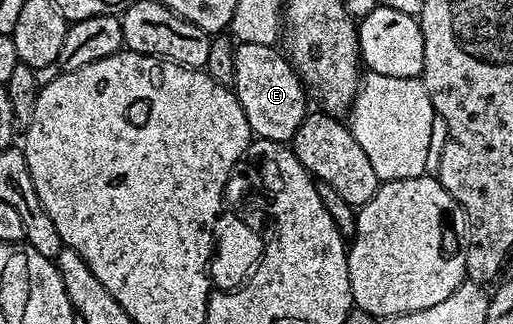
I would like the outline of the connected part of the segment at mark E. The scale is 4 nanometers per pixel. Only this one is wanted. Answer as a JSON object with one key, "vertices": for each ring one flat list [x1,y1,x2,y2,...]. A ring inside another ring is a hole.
{"vertices":[[240,43,233,52,235,84,232,89,247,116,250,131,257,138,289,144,292,143,295,132,299,132,299,124,303,124,307,113,307,90,301,75,293,69,293,63,277,49,276,45]]}

